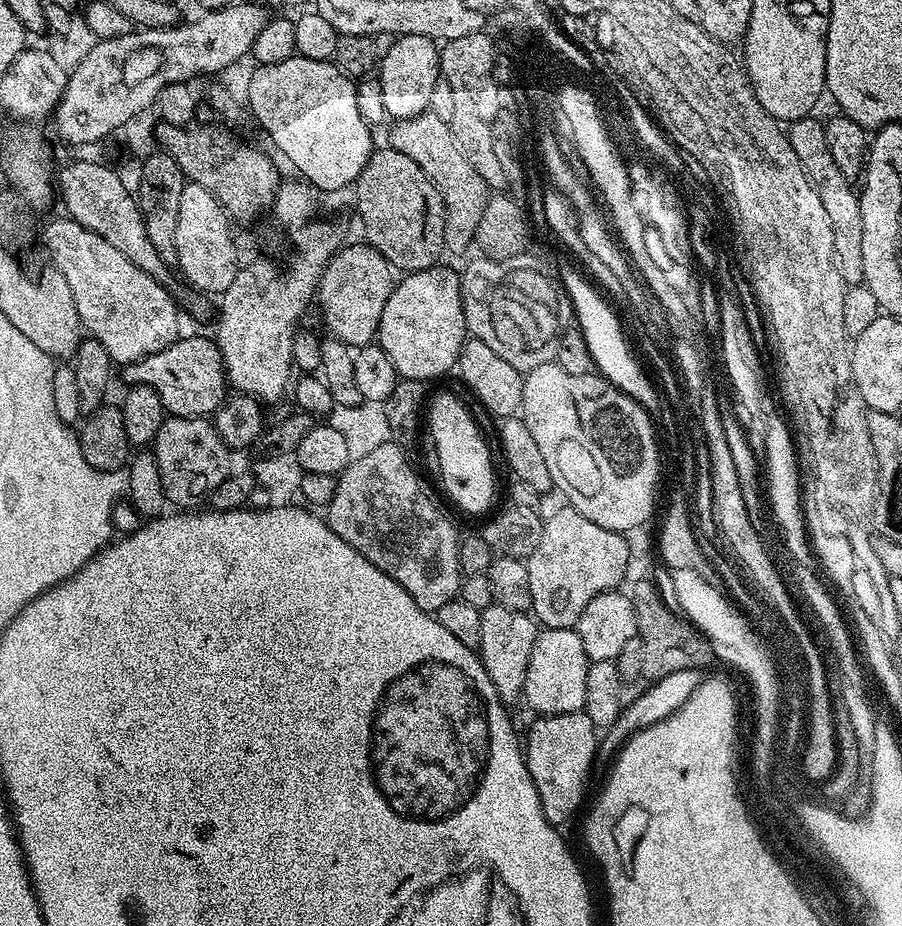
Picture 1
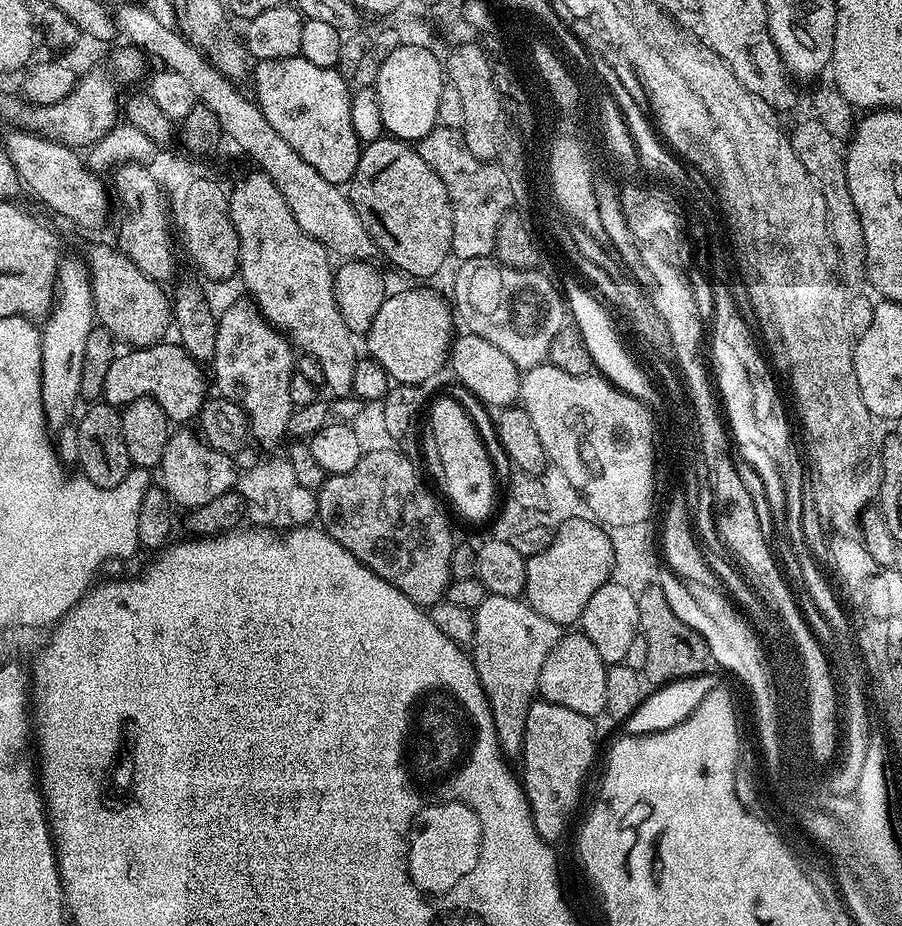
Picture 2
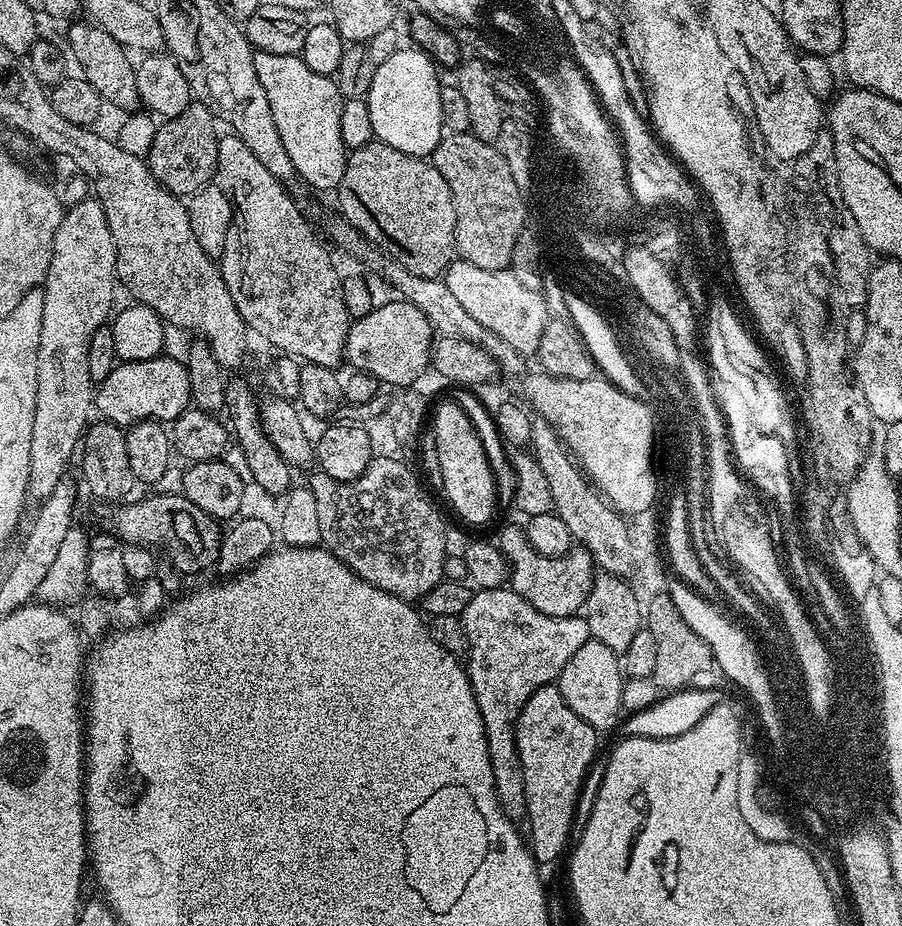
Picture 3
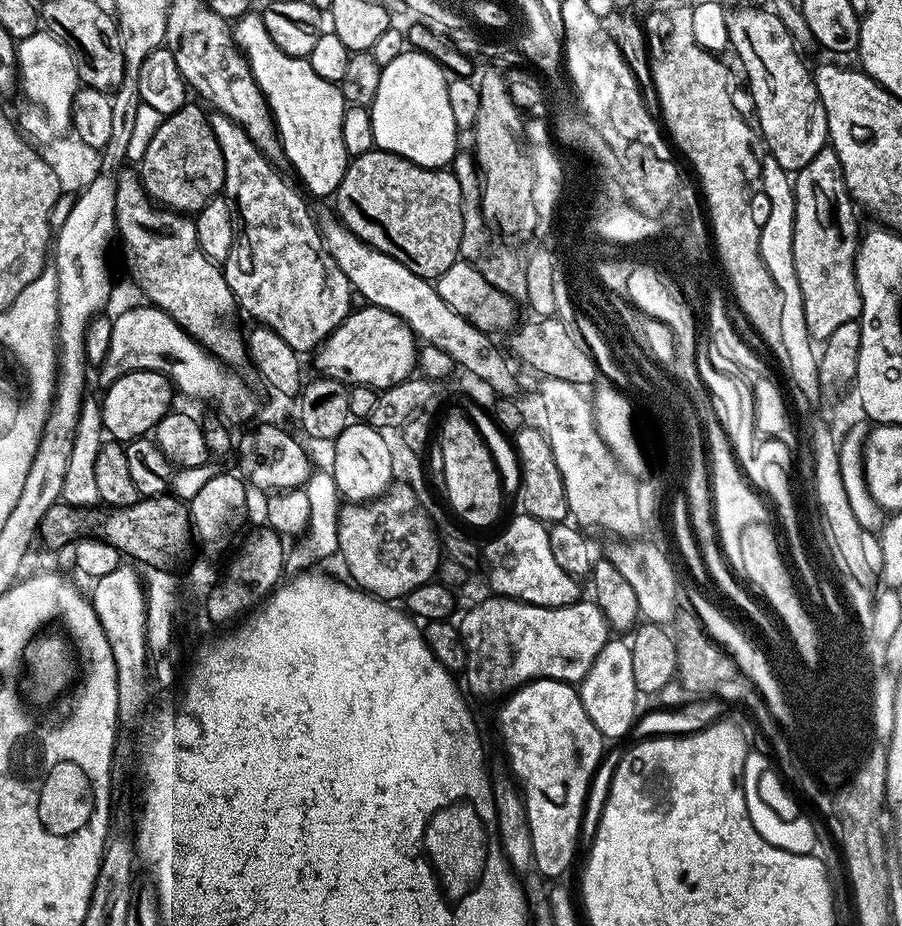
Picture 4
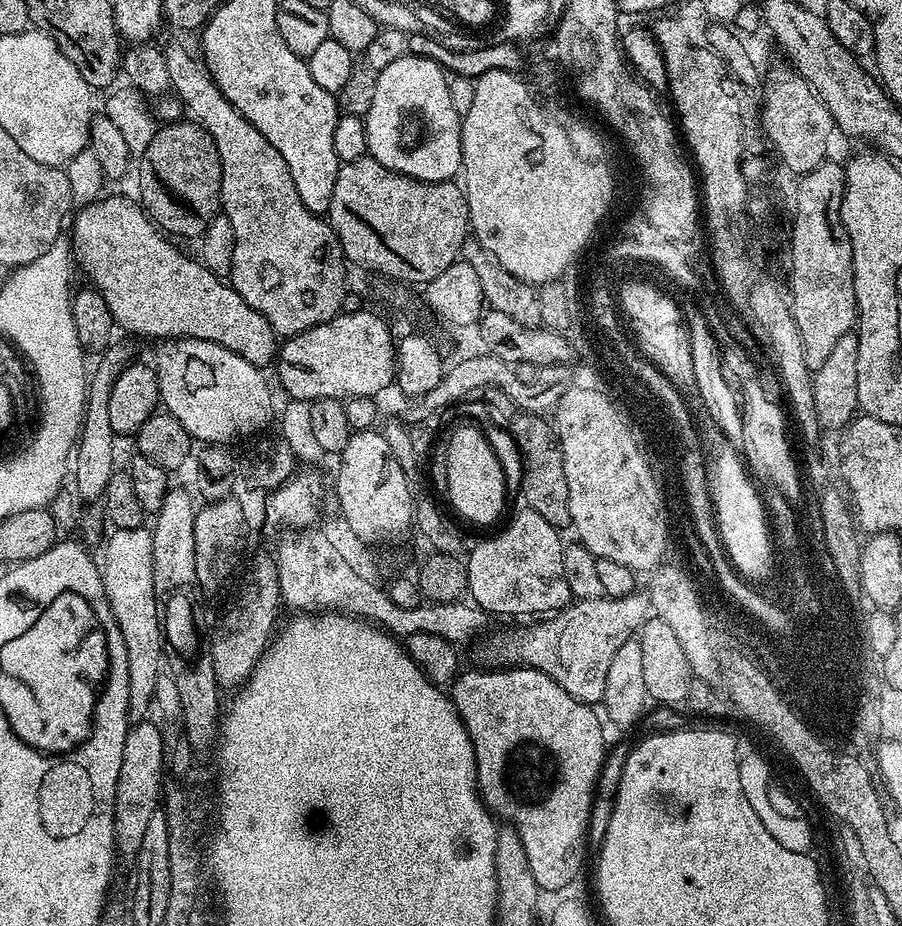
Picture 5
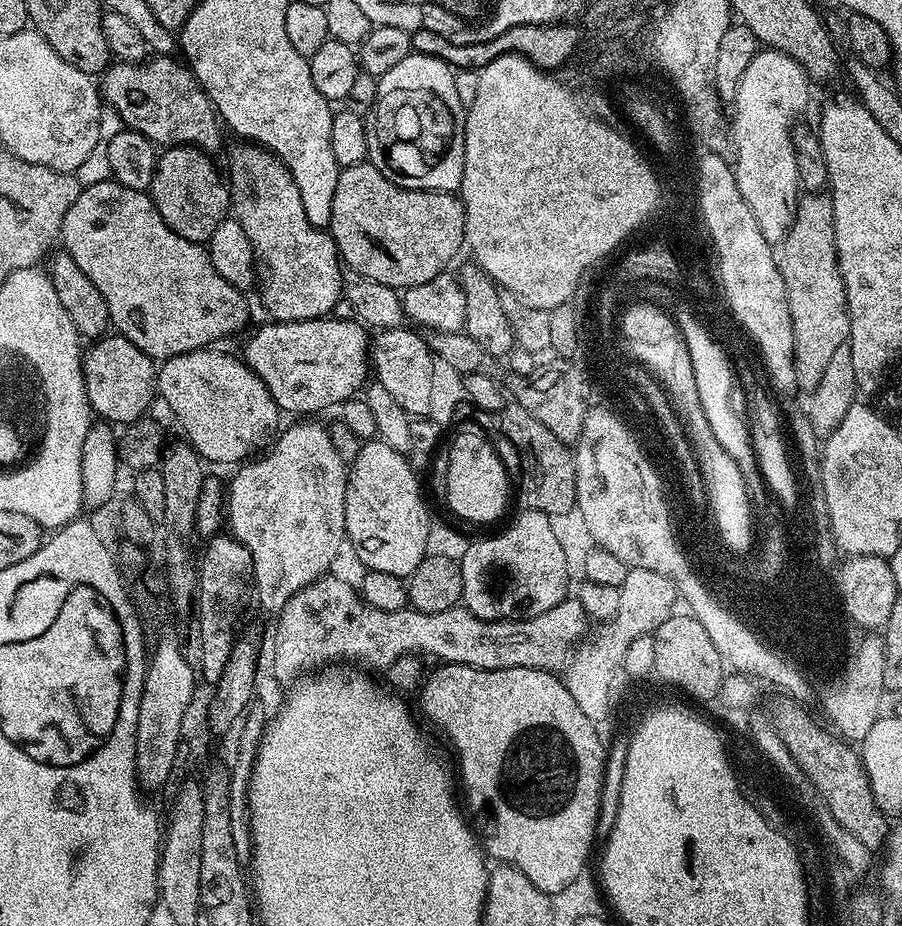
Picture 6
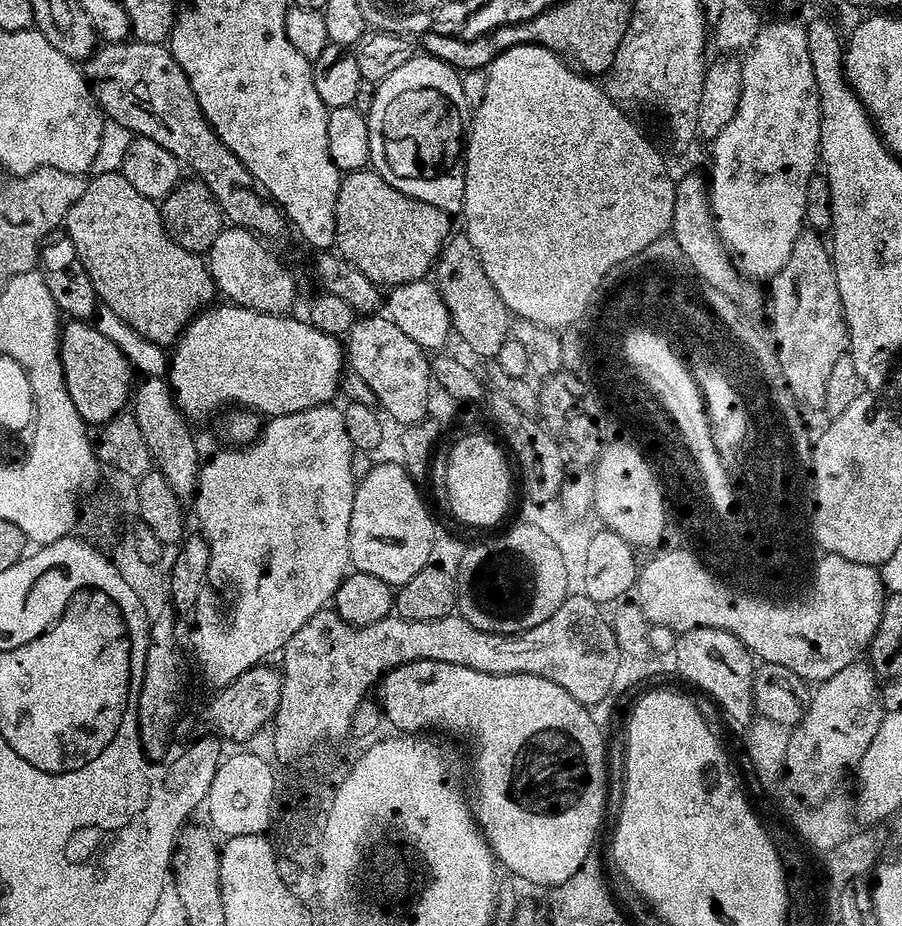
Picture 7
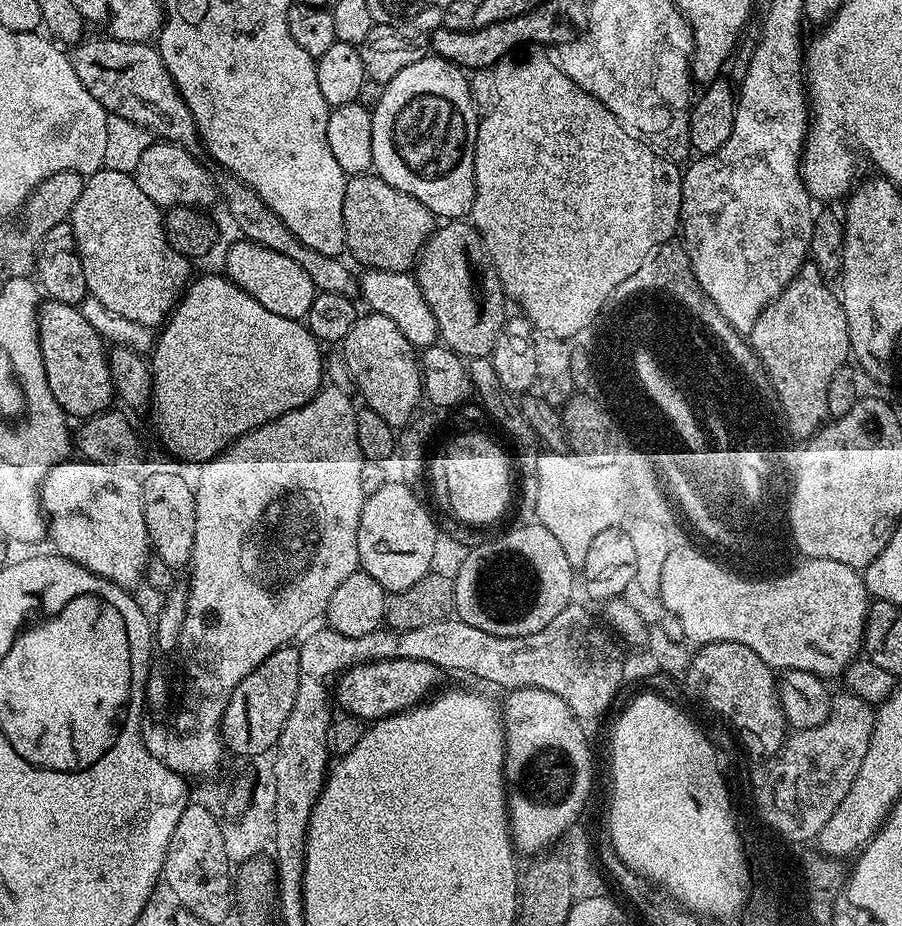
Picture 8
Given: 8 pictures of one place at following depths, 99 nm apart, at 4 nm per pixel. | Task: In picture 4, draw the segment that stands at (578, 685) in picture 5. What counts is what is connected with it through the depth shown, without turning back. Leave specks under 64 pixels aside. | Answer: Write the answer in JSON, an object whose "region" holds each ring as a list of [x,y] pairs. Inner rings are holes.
{"region":[[[495,594],[489,597],[458,620],[466,646],[462,676],[468,679],[467,691],[476,696],[504,698],[531,680],[564,680],[579,685],[610,638],[606,618],[591,599],[581,598],[561,608],[543,608]]]}

